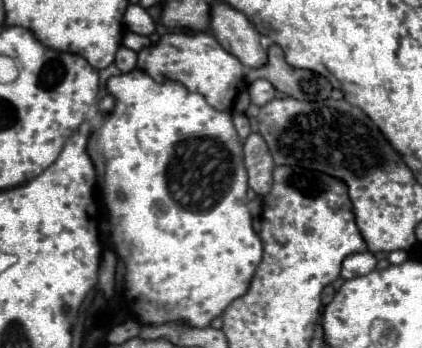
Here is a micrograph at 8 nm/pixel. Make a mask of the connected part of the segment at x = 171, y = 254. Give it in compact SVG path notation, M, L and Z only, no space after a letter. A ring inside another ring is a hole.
M133 69L129 73L121 73L115 77L109 77L107 81L107 91L109 95L115 97L115 107L113 111L107 115L101 131L99 131L99 149L101 155L105 159L105 185L101 189L103 195L103 203L109 209L109 223L111 223L111 239L115 245L117 255L123 259L125 267L127 267L127 275L125 275L125 283L127 283L127 295L131 301L135 301L135 313L139 315L139 319L143 323L149 325L159 325L161 321L177 321L177 317L185 317L185 321L193 321L193 325L201 325L207 327L215 317L219 317L225 307L241 297L247 289L249 283L253 279L253 273L261 261L263 255L263 245L261 239L257 237L257 233L253 231L253 218L249 209L247 209L247 173L249 173L249 187L257 193L257 195L267 195L273 183L273 157L269 153L269 147L265 143L265 139L259 133L251 133L245 141L245 165L243 165L243 143L233 127L231 121L231 113L229 111L217 111L213 109L205 97L201 97L199 93L191 93L185 89L185 85L181 85L179 81L171 81L165 79L163 83L157 83L153 77L149 77L145 71L141 69ZM117 189L123 191L125 199L117 197Z

